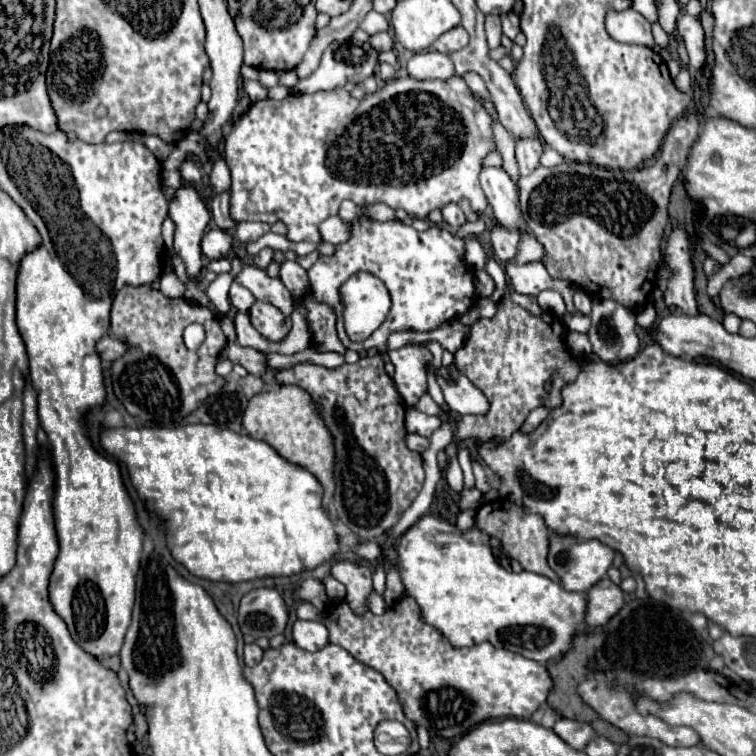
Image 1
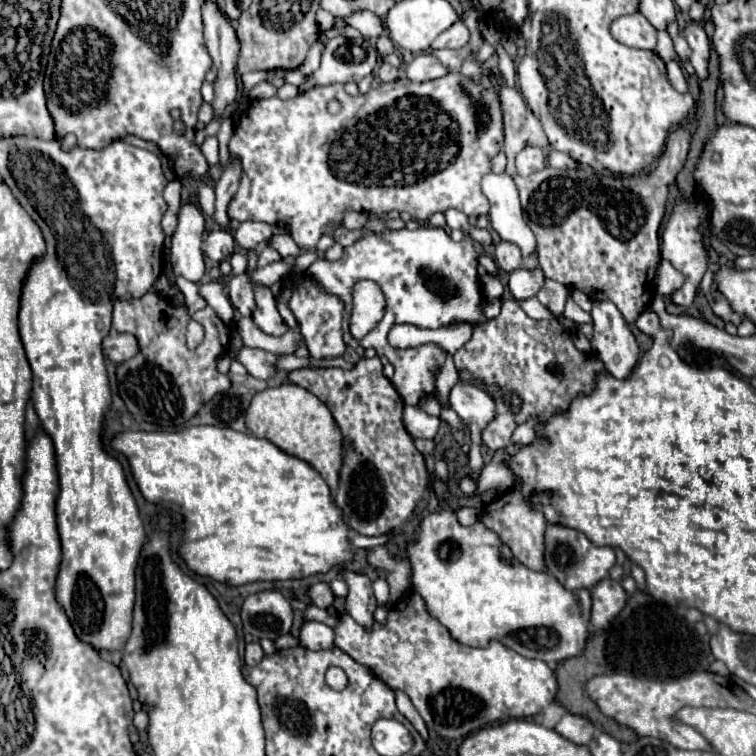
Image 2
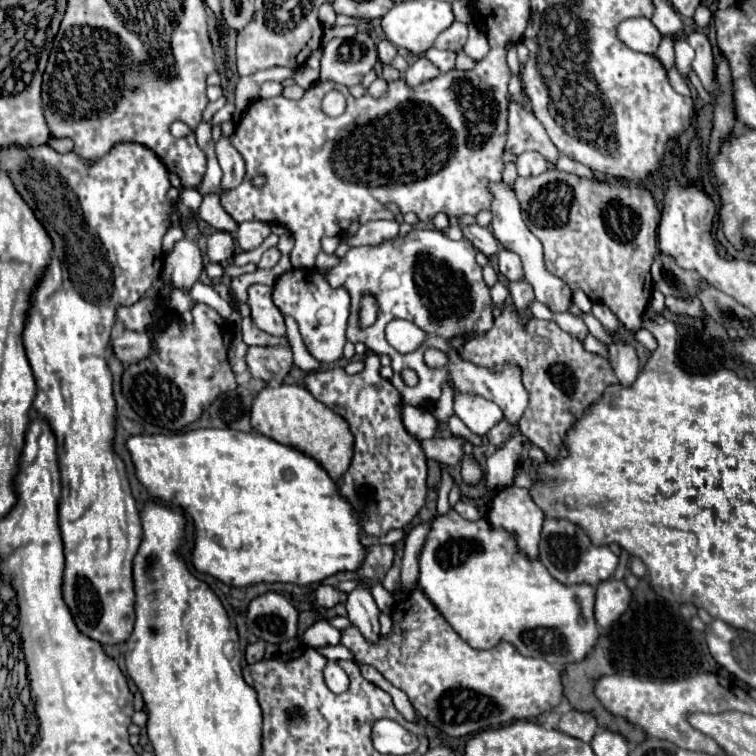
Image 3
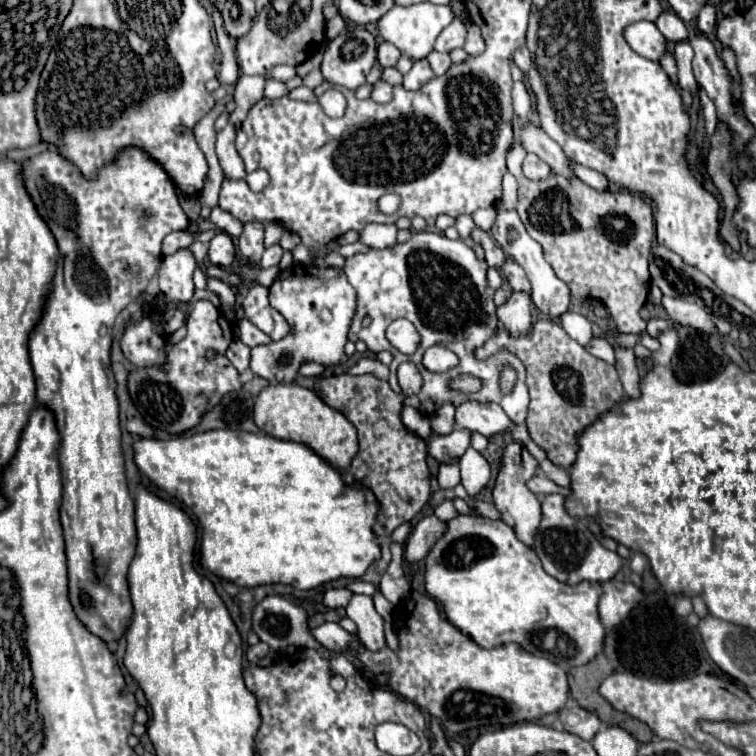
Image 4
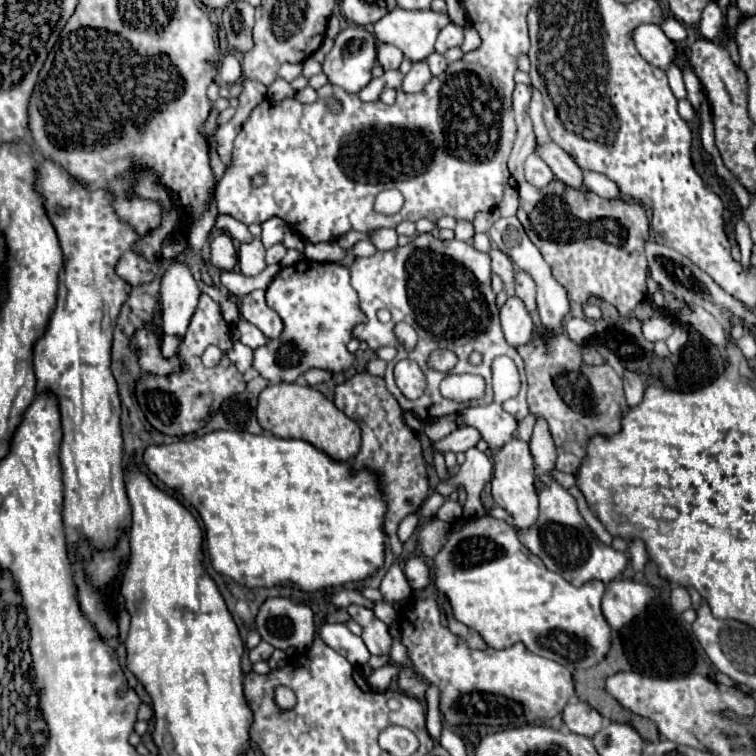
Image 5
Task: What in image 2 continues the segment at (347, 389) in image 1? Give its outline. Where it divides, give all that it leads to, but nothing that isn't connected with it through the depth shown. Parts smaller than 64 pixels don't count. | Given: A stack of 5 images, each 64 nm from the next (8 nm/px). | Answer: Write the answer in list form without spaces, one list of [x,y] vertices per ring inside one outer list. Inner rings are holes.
[[[364,358],[352,370],[292,370],[288,380],[322,400],[332,410],[332,418],[342,434],[344,462],[334,504],[342,510],[344,522],[364,536],[382,536],[402,526],[426,492],[428,472],[424,456],[414,448],[404,428],[404,402],[384,376],[380,358]]]

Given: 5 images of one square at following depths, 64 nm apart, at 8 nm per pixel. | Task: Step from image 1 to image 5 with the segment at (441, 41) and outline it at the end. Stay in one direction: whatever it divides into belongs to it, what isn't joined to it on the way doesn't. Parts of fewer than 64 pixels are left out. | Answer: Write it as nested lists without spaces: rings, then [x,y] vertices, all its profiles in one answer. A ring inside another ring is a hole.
[[[450,22],[446,28],[442,28],[442,32],[438,34],[438,40],[436,40],[436,52],[444,54],[448,48],[454,48],[454,46],[462,46],[464,42],[464,28]]]

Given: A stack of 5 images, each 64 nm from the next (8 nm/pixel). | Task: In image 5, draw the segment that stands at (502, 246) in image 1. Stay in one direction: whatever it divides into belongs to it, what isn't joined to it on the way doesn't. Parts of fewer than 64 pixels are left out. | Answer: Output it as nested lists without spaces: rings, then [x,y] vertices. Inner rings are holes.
[[[516,270],[516,296],[520,296],[528,308],[528,312],[536,310],[536,288],[534,288],[534,280],[522,272]]]

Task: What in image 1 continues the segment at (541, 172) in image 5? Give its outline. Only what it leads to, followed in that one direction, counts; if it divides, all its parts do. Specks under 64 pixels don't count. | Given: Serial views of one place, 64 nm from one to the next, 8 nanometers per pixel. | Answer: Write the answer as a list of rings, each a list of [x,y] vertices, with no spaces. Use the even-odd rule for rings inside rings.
[[[520,138],[516,140],[516,159],[520,166],[520,175],[528,176],[540,164],[542,142],[538,138]]]

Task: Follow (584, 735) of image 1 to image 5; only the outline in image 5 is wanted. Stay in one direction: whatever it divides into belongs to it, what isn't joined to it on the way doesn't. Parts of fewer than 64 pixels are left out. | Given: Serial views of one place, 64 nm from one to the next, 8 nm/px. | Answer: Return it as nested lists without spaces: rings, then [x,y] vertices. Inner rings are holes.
[[[584,702],[568,704],[562,712],[562,720],[570,732],[592,738],[602,728],[602,716]]]

